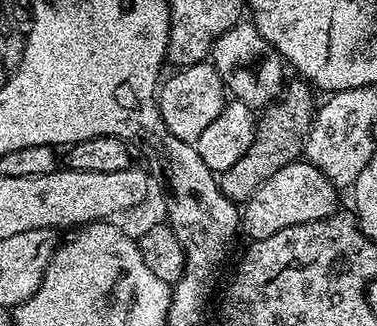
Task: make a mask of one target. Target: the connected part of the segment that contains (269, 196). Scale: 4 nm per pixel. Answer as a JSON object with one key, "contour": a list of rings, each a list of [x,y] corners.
{"contour":[[[299,159],[292,162],[288,167],[280,167],[280,171],[276,171],[276,175],[272,175],[272,179],[268,179],[258,190],[251,195],[248,200],[241,206],[240,209],[240,229],[243,234],[247,233],[247,238],[259,241],[260,239],[268,239],[268,235],[276,235],[276,231],[284,231],[284,227],[292,227],[293,225],[299,225],[300,223],[312,223],[316,219],[324,219],[325,217],[331,217],[334,212],[339,208],[338,205],[338,193],[339,190],[333,183],[326,178],[314,165],[311,165],[309,161],[305,159]]]}

